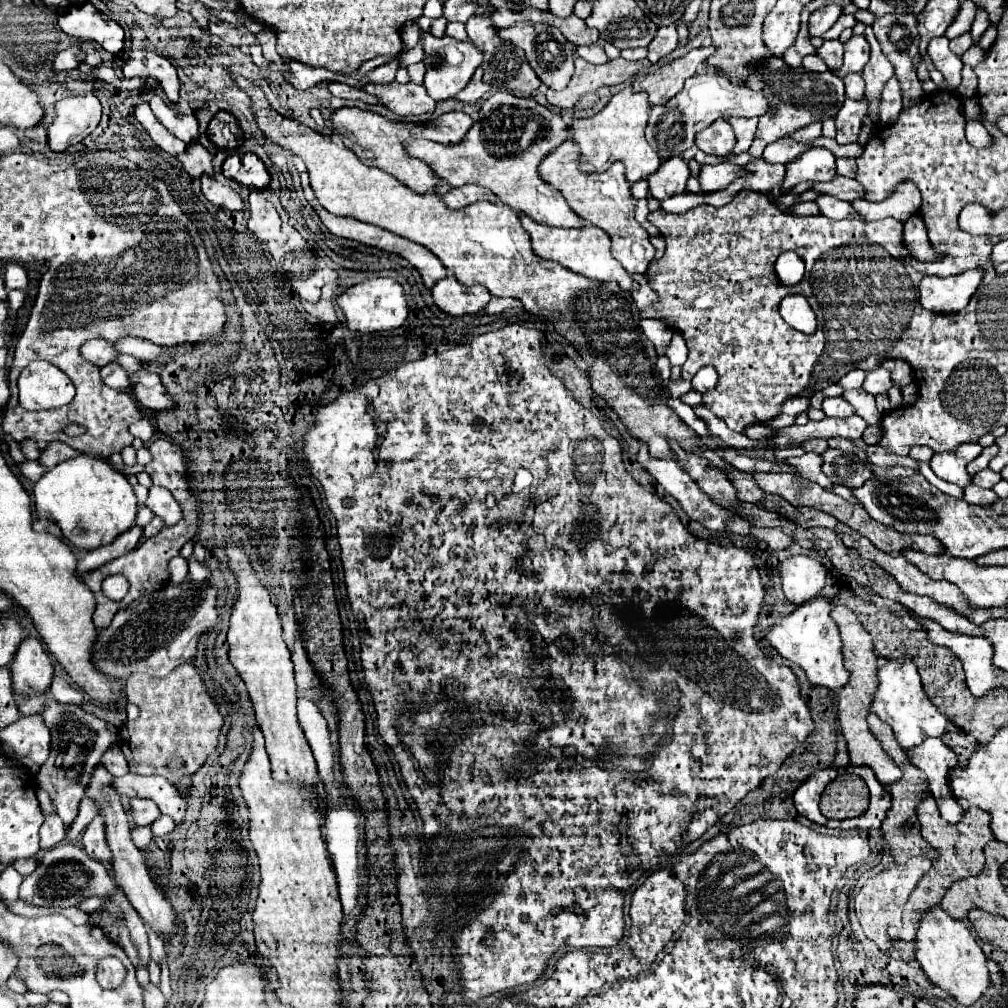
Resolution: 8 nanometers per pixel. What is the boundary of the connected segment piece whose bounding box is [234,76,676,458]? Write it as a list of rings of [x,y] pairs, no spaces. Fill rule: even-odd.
[[[236,76],[234,80],[250,96],[252,110],[256,114],[258,126],[264,132],[264,136],[268,140],[280,144],[282,148],[288,148],[292,154],[300,156],[306,162],[312,190],[316,192],[316,198],[328,212],[338,214],[338,216],[352,216],[360,222],[380,226],[384,230],[390,230],[398,236],[404,236],[408,240],[414,240],[414,242],[426,246],[442,260],[442,264],[448,270],[454,272],[456,280],[462,282],[464,286],[482,284],[488,288],[488,292],[492,296],[516,298],[524,304],[524,308],[528,312],[542,314],[550,320],[556,314],[554,324],[560,324],[560,334],[576,346],[578,354],[590,366],[588,374],[590,374],[594,392],[598,396],[602,396],[614,408],[614,412],[620,416],[620,420],[626,424],[626,428],[632,432],[632,436],[636,436],[640,442],[648,444],[650,454],[654,458],[676,458],[674,450],[670,448],[670,438],[666,436],[666,422],[670,418],[670,410],[666,406],[668,390],[664,388],[664,384],[660,382],[660,376],[656,372],[654,346],[644,336],[644,332],[638,324],[640,314],[638,314],[638,308],[636,308],[632,296],[622,292],[616,282],[594,282],[572,270],[566,270],[564,266],[560,266],[554,260],[544,260],[544,258],[536,256],[530,246],[530,234],[526,230],[522,230],[520,216],[516,212],[512,212],[510,206],[506,206],[502,202],[496,202],[496,204],[476,202],[476,204],[460,208],[460,210],[448,210],[436,192],[414,194],[408,186],[400,184],[394,176],[382,172],[380,168],[366,166],[364,162],[360,162],[360,158],[350,148],[346,148],[342,142],[324,138],[320,132],[306,128],[306,126],[298,124],[296,120],[284,118],[278,112],[274,112],[268,106],[264,92],[258,86],[254,86],[250,80],[240,78],[240,76]]]

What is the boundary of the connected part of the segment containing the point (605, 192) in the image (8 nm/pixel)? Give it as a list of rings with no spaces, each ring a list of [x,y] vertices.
[[[566,140],[544,158],[544,162],[540,164],[540,176],[564,194],[568,206],[580,218],[590,220],[594,226],[608,232],[608,236],[612,238],[612,256],[630,274],[644,274],[654,258],[654,246],[650,244],[648,232],[634,220],[636,198],[630,192],[630,182],[624,178],[624,164],[614,162],[604,174],[584,174],[578,170],[578,156],[580,150],[576,150],[576,142]]]

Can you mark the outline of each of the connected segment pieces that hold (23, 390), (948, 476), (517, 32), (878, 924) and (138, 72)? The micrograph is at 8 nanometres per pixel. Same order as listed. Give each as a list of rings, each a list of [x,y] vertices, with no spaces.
[[[33,361],[18,378],[19,404],[26,410],[58,408],[74,398],[74,384],[56,366],[46,361]]]
[[[964,444],[956,452],[934,454],[930,460],[930,468],[934,470],[934,474],[938,478],[964,488],[972,482],[970,474],[966,472],[966,464],[972,462],[974,458],[978,458],[982,454],[982,450],[984,448],[980,444]]]
[[[516,22],[510,28],[500,28],[498,36],[520,46],[526,52],[526,58],[530,62],[530,66],[534,68],[534,72],[538,74],[538,78],[554,90],[562,90],[566,88],[568,80],[570,80],[570,68],[572,68],[572,48],[568,46],[570,42],[562,36],[560,30],[556,30],[554,26],[548,24],[530,24],[530,22]]]
[[[910,858],[910,862],[906,862],[906,864],[894,862],[890,868],[868,878],[866,884],[860,888],[860,892],[854,896],[856,916],[864,928],[864,934],[870,940],[874,940],[884,952],[888,952],[892,948],[892,938],[886,932],[888,926],[900,926],[904,904],[906,904],[910,892],[914,890],[916,882],[920,880],[920,876],[924,876],[930,870],[930,866],[932,866],[930,858]]]
[[[145,49],[132,50],[122,68],[128,77],[156,78],[164,92],[168,92],[170,102],[178,102],[178,76],[176,68],[156,52]]]

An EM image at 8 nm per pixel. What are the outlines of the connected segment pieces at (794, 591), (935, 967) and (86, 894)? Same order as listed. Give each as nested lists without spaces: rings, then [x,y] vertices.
[[[790,556],[778,566],[782,590],[788,602],[800,606],[818,596],[826,584],[828,570],[812,556]]]
[[[934,906],[922,920],[918,922],[918,936],[916,936],[916,960],[922,970],[928,974],[932,984],[948,990],[958,1002],[970,1006],[978,998],[986,994],[990,984],[990,974],[986,968],[986,954],[978,946],[976,938],[970,934],[968,926],[962,920],[952,918],[940,906]]]
[[[60,844],[52,850],[46,850],[40,856],[38,868],[24,878],[20,886],[20,898],[34,906],[46,906],[46,908],[68,908],[76,906],[84,898],[112,898],[118,892],[118,886],[114,884],[108,868],[84,854],[82,846],[78,844]]]

